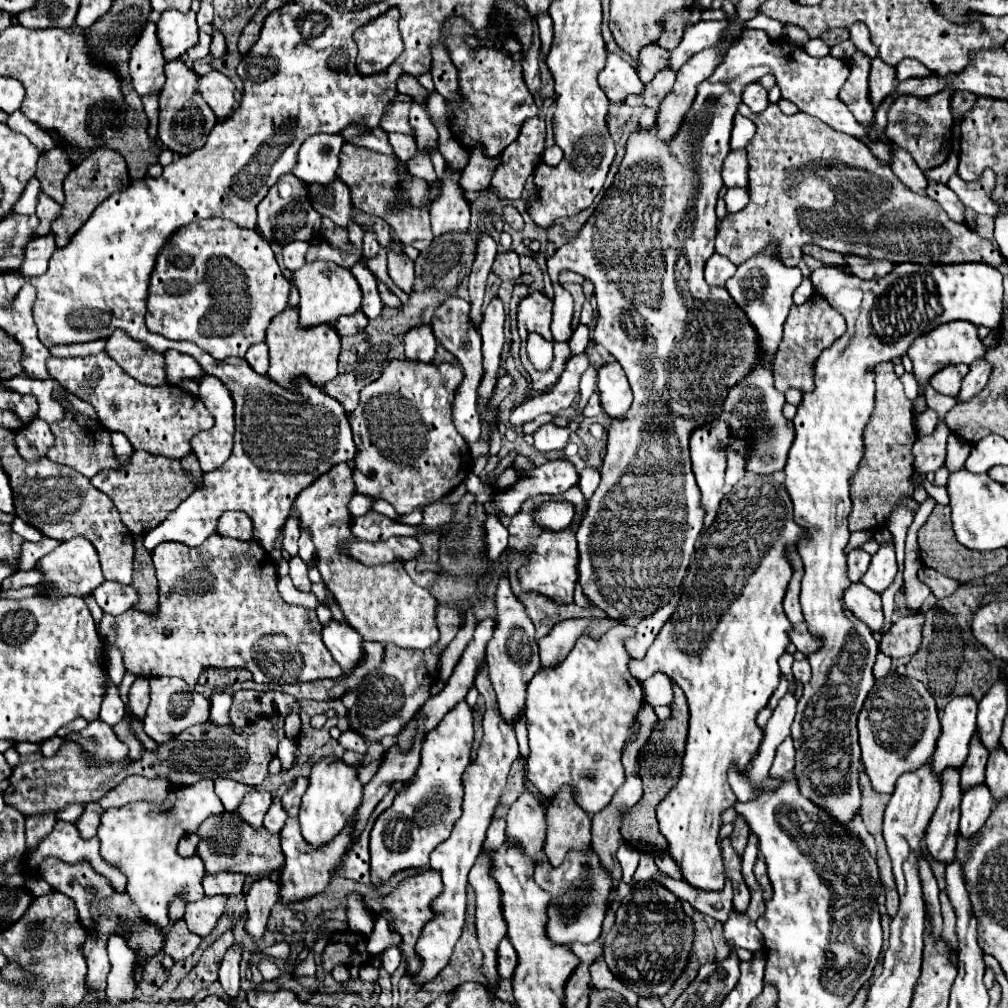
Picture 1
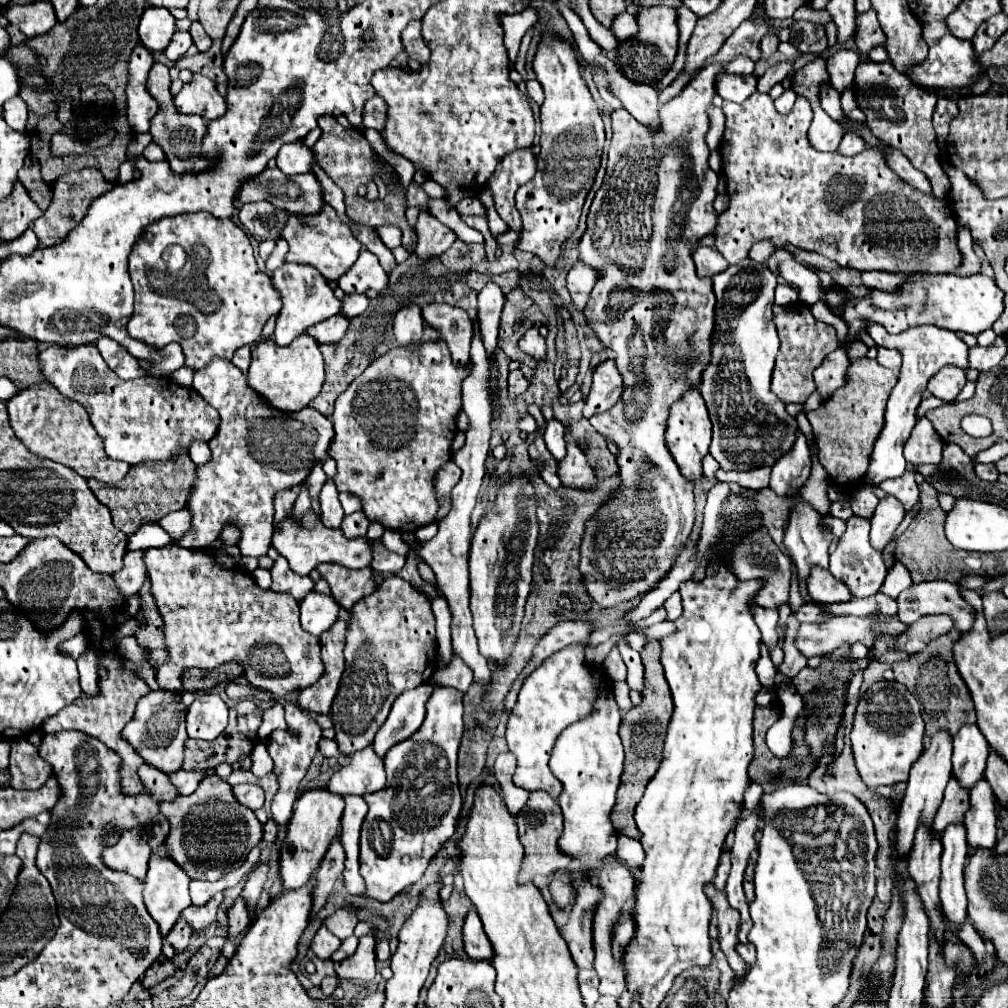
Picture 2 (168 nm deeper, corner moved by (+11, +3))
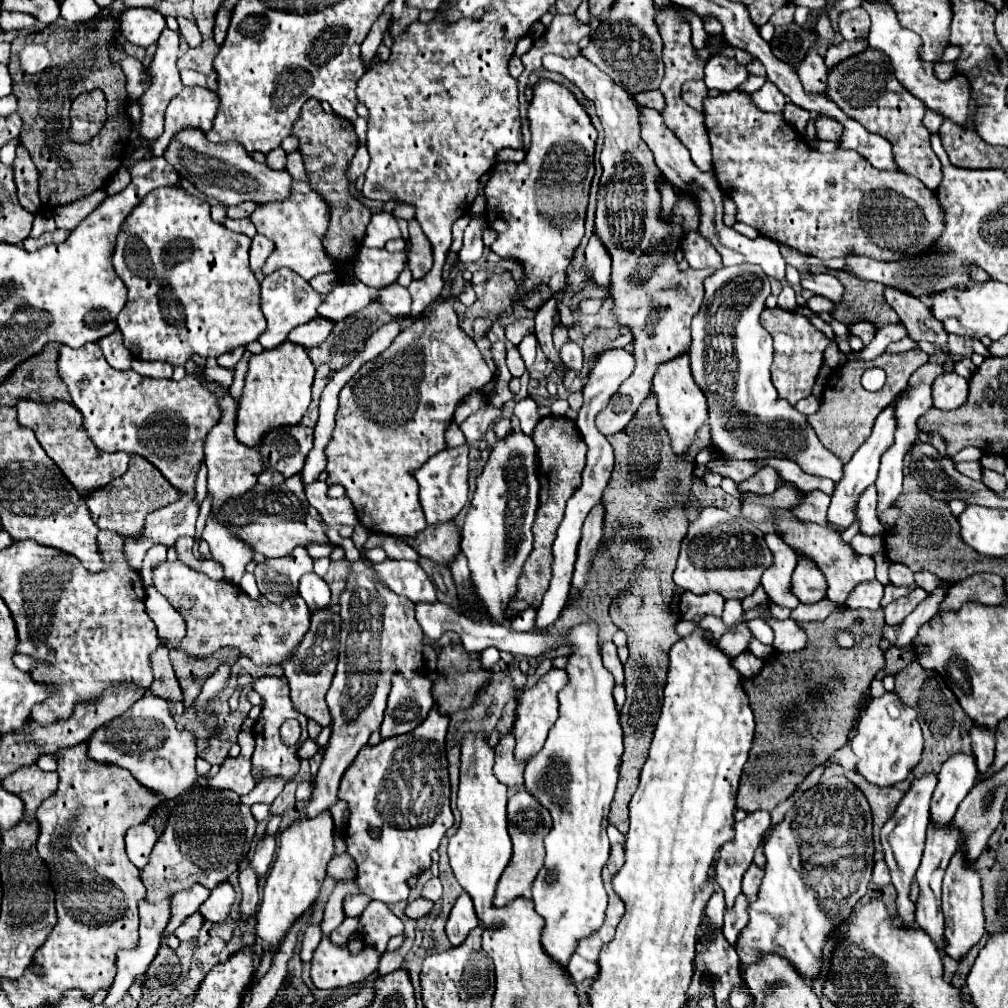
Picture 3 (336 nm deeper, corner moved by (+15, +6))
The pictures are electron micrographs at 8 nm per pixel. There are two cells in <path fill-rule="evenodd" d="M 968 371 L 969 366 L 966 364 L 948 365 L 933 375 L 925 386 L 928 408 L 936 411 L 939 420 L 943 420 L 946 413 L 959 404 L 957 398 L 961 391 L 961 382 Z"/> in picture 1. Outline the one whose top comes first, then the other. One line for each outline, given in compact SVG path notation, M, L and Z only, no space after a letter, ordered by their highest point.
M966 364L948 365L936 375L933 375L929 385L941 395L958 398L961 391L961 382L968 371L969 366Z
M929 384L925 386L925 398L928 408L934 409L934 411L936 411L939 420L943 420L946 413L959 404L959 399L941 395Z

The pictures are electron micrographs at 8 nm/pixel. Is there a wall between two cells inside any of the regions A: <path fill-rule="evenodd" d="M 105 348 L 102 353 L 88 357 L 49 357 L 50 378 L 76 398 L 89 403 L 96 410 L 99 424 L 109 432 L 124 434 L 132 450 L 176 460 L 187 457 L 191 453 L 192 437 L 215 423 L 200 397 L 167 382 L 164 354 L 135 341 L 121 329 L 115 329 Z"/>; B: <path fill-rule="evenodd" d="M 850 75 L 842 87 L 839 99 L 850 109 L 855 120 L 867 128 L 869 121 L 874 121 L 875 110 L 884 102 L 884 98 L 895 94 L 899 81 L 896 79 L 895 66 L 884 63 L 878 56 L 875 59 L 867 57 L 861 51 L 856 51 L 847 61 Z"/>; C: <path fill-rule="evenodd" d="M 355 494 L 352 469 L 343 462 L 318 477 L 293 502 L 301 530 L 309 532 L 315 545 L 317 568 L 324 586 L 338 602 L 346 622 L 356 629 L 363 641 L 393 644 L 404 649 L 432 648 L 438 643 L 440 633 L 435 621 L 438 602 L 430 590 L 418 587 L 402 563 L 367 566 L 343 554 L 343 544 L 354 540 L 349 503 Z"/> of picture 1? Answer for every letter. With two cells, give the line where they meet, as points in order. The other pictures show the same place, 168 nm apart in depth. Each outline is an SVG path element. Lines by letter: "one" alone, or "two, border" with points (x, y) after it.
A: two, border (104, 351), (132, 377), (144, 384), (156, 386), (167, 382)
B: two, border (871, 59), (868, 73), (867, 97), (874, 110)
C: one

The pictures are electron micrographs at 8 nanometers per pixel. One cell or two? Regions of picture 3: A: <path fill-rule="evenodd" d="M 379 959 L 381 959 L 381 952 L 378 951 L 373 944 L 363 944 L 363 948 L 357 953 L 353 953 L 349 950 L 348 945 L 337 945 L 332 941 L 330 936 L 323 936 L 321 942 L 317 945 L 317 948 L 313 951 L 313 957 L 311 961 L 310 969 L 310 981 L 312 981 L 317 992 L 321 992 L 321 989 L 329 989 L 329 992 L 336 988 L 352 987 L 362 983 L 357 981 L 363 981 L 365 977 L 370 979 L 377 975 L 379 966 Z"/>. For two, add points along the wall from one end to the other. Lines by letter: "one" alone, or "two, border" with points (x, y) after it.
A: one

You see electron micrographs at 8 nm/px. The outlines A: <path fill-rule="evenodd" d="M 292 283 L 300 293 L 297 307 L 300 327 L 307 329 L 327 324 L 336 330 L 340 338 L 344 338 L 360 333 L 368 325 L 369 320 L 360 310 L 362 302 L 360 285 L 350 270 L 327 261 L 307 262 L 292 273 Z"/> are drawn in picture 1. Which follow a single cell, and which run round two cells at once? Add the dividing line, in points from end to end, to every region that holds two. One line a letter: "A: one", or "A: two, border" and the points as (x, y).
A: two, border (359, 310), (339, 316), (330, 324)

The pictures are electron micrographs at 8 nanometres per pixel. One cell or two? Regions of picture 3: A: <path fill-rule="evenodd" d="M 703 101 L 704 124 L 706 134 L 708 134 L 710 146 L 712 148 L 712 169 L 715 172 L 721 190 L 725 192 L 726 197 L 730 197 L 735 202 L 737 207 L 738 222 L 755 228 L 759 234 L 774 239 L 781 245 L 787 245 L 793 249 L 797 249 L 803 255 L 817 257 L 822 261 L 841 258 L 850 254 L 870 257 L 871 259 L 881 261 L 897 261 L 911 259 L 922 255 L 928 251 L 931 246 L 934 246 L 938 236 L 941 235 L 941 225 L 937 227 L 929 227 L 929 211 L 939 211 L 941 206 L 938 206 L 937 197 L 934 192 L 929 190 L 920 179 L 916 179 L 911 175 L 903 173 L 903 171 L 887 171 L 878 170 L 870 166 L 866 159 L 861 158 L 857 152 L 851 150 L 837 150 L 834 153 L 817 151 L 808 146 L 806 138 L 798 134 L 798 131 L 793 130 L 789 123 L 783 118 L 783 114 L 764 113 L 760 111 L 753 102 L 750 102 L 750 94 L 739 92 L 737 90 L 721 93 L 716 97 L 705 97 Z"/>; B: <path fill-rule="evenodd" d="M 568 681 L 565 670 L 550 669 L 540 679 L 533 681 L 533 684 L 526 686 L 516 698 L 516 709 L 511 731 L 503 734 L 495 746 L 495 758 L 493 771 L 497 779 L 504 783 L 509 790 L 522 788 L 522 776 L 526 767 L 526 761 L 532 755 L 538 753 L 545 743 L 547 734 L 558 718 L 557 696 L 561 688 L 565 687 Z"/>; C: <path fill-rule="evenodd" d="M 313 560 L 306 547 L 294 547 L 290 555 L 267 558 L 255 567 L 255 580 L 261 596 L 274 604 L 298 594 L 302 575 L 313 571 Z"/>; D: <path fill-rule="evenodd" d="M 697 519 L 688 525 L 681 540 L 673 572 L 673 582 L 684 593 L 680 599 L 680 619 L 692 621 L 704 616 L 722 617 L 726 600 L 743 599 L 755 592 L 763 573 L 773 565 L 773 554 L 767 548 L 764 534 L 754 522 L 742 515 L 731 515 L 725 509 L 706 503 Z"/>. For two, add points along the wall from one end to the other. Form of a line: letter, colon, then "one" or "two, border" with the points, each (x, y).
A: one
B: two, border (511, 731), (515, 740), (513, 754), (518, 759), (525, 761)
C: one
D: two, border (684, 592), (689, 591), (700, 594), (702, 592), (716, 591), (725, 600)

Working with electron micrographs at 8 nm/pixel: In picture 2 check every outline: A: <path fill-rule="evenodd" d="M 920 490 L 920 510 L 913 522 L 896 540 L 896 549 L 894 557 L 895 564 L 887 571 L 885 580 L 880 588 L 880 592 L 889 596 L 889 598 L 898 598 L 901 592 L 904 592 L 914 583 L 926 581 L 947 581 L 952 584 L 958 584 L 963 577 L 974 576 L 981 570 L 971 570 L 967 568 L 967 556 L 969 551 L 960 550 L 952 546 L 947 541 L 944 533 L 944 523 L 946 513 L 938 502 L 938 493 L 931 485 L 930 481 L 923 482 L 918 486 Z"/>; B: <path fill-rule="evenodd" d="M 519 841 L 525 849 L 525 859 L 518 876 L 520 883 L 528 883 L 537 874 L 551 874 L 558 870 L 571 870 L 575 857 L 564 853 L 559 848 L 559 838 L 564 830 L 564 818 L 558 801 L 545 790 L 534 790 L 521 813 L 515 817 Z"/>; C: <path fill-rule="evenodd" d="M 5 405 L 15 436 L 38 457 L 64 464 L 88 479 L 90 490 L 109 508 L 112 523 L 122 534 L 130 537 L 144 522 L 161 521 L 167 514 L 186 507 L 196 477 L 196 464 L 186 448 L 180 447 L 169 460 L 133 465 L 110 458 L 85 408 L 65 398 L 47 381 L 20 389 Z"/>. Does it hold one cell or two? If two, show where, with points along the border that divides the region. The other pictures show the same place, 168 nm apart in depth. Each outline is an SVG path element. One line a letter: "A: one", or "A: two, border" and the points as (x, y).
A: two, border (896, 560), (908, 571), (913, 583)
B: one
C: two, border (131, 465), (125, 475), (113, 483), (106, 483), (93, 477), (88, 479)

